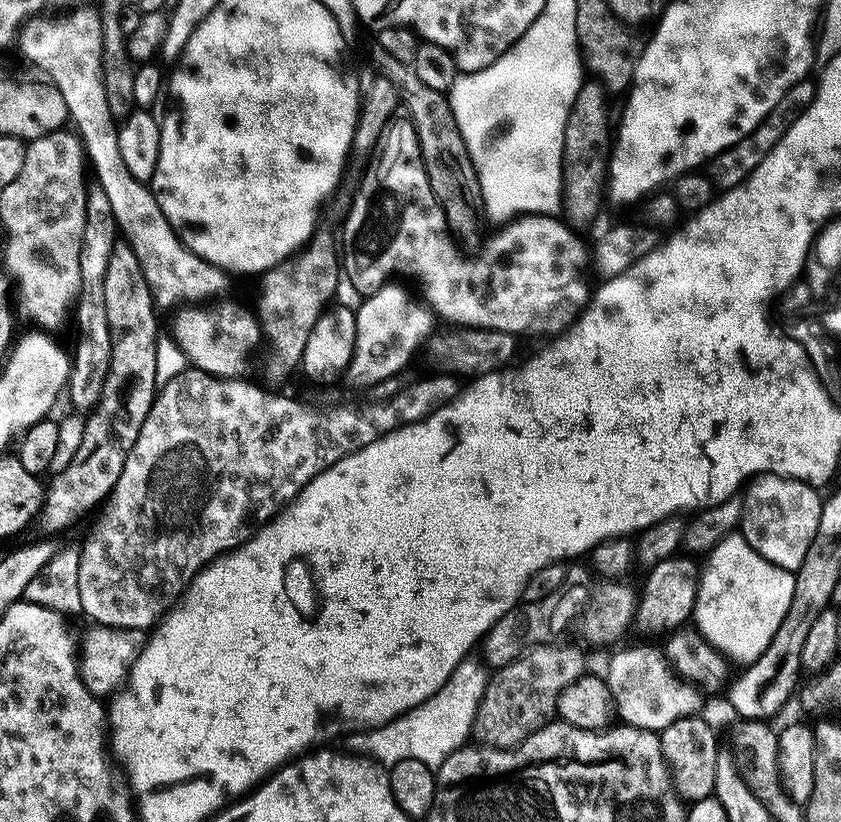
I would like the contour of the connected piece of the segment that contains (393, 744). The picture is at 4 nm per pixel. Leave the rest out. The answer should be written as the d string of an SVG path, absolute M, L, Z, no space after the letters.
M479 655L465 656L462 662L458 662L447 682L437 692L430 694L426 702L414 706L409 712L402 713L382 726L349 735L347 747L353 753L370 756L385 766L406 762L406 758L415 758L433 770L440 768L442 762L454 754L454 750L464 747L471 737L468 735L473 735L482 695L480 664L482 665L482 660Z

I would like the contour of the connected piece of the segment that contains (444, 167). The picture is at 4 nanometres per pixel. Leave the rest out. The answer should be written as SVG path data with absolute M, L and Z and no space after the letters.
M407 114L395 117L387 127L385 137L392 140L392 136L412 136L412 148L416 148L416 160L420 162L420 172L424 172L424 184L428 184L428 196L432 196L432 204L436 204L436 212L440 212L440 220L444 220L444 240L452 244L452 252L464 260L464 264L480 264L484 260L484 252L488 252L488 244L496 244L504 232L509 228L516 228L516 224L528 224L530 220L543 220L546 216L542 212L520 214L506 223L496 218L486 220L485 203L480 200L470 202L470 192L477 191L477 176L473 170L472 160L469 158L465 144L459 137L455 121L448 125L448 136L424 136L419 140L419 133L415 132L416 123Z

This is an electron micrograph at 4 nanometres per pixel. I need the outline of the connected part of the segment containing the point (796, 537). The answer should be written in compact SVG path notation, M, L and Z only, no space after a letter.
M761 474L747 485L744 492L744 510L739 531L770 562L795 573L804 564L816 535L820 532L820 519L824 504L813 485L804 480L789 480L786 476Z

